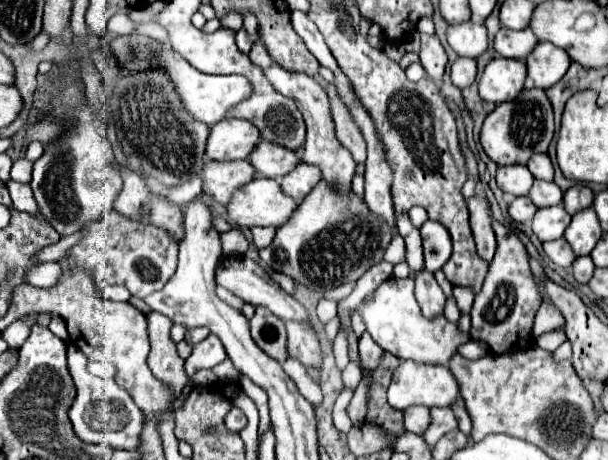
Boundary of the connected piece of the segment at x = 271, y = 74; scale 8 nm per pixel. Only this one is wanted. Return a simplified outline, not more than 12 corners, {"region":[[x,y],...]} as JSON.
{"region":[[258,41],[250,61],[292,97],[306,121],[304,163],[348,195],[356,163],[334,137],[328,97]]}

